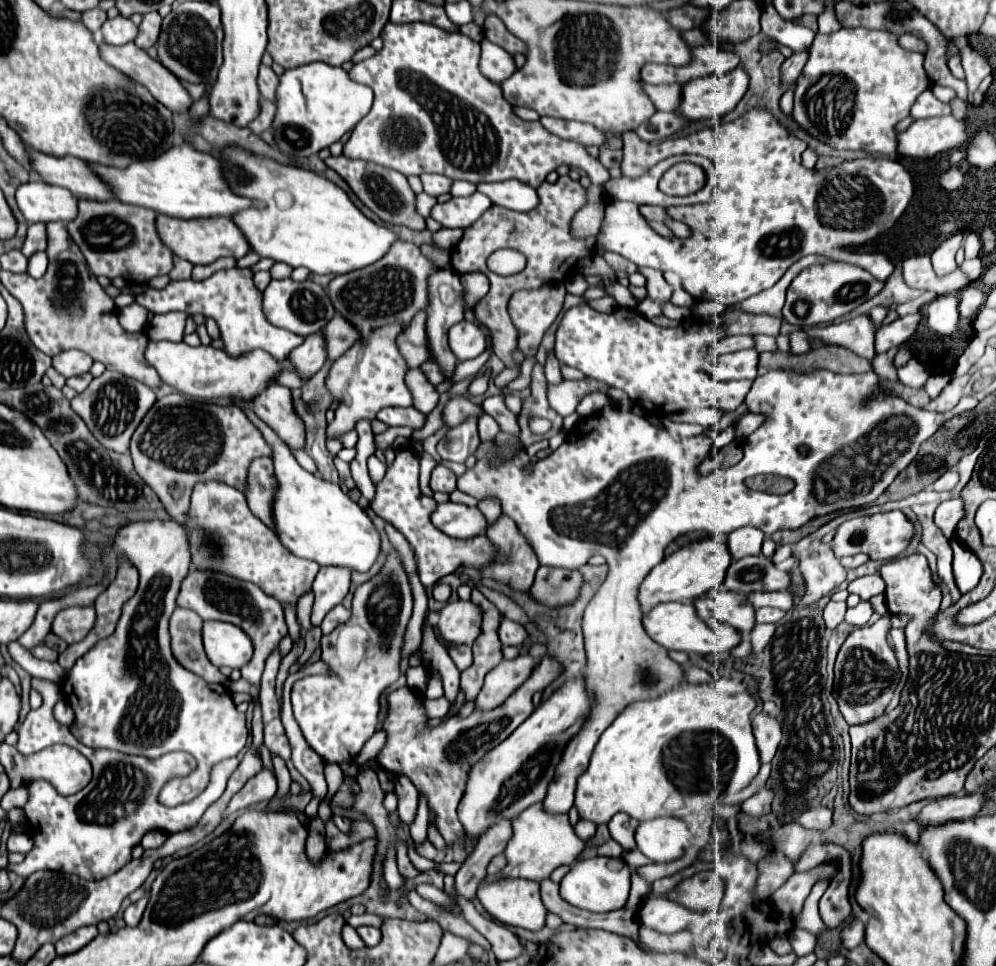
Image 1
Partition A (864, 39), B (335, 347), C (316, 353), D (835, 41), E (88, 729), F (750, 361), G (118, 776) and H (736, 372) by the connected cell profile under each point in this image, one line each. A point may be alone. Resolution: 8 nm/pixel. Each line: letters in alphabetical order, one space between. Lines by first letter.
A D
B
C
E
F H
G

